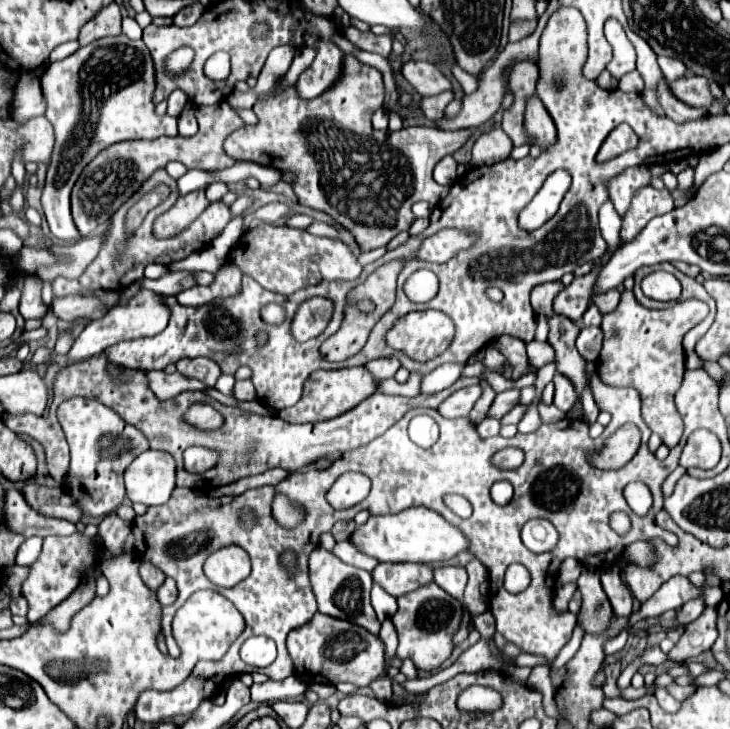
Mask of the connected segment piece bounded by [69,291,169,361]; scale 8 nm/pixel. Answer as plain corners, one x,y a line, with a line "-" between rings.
141,291
133,301
127,305
115,305
109,309
109,313
101,321
89,321
87,327
77,335
69,357
75,361
87,360
93,356
103,353
105,347
125,341
125,339
139,339
139,337
153,337
161,333
167,327
169,321
169,311
167,307
159,301
161,297
151,291

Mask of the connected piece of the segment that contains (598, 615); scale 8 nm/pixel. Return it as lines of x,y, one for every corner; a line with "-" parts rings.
583,567
583,573
577,581
579,591
583,595
583,607
579,611
579,619
583,619
585,633
601,631
607,627
607,619
611,619
611,605
607,603
607,595
599,583
599,571

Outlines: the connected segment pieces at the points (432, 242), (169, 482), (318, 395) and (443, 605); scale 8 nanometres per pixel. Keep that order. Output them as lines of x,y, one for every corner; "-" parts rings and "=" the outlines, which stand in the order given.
441,229
439,233
423,239
417,259
431,263
445,263
463,249
469,249
475,243
475,233
459,229
=
145,451
125,471
127,497
133,503
163,505
177,487
175,459
165,451
=
351,367
351,369
339,369
339,371
313,371
305,383
303,397
299,403
291,409
283,409
277,415
287,423
319,423
335,419
353,407
357,407
361,401
371,397
377,391
377,379
365,369
365,367
=
429,583
427,587
421,587
419,591
411,591
399,597
397,603
399,603
399,611
391,617
399,635
397,657
409,657
419,671
439,669
441,663
453,651
451,639
459,627
461,609
463,609
461,603
457,599
451,599
451,595
447,595
435,583

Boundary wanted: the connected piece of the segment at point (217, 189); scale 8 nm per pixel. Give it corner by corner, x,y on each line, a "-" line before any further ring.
211,183
211,185
207,185
207,189
205,189
209,201
221,201
227,191
229,191
229,187
227,187
225,183

